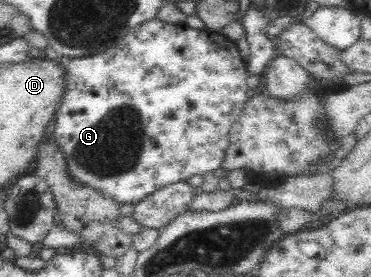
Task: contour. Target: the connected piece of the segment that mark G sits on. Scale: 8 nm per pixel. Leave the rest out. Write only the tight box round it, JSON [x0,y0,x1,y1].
[53,19,249,205]

